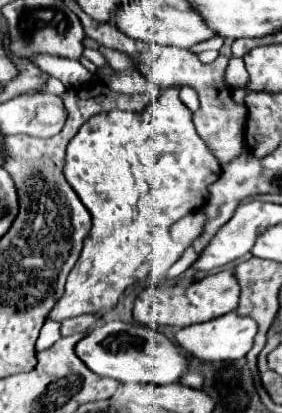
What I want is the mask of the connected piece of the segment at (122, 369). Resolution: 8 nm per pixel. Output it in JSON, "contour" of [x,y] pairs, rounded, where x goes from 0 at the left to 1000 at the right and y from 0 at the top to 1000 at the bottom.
{"contour":[[[390,777],[369,782],[362,792],[348,787],[270,835],[270,860],[305,879],[312,893],[326,893],[362,913],[397,913],[440,927],[539,927],[539,932],[631,927],[638,913],[660,903],[674,874],[674,864],[652,860],[645,845],[567,801],[525,787],[433,782],[433,777]]]}

